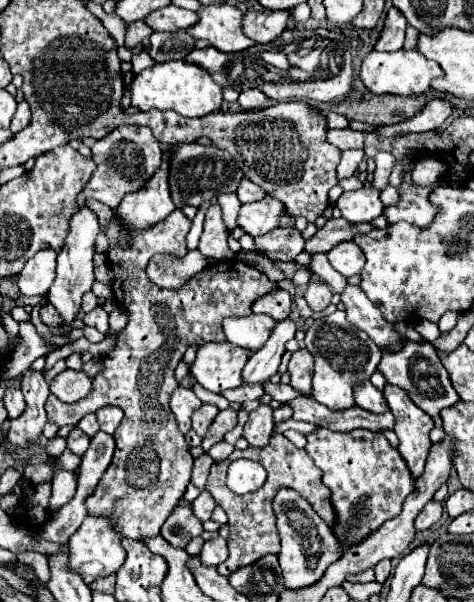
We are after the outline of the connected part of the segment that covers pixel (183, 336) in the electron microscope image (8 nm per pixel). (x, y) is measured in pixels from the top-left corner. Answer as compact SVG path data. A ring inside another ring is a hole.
M175 210L159 222L159 226L135 234L131 246L119 246L123 222L113 214L105 224L105 236L109 240L107 260L115 272L111 288L115 300L129 312L129 322L121 330L115 348L103 356L103 370L93 378L93 388L87 398L63 404L55 396L49 396L45 402L47 418L57 426L77 426L87 412L97 412L109 404L119 406L125 412L125 418L115 432L117 450L113 462L103 474L95 494L87 498L87 512L111 518L115 530L133 540L155 538L163 522L179 506L185 488L191 482L193 456L189 454L189 444L183 434L179 434L175 416L169 408L169 398L179 386L175 380L177 362L191 344L223 342L225 334L221 322L227 316L249 316L251 304L257 298L277 290L277 284L263 272L242 261L239 262L241 266L235 266L231 261L207 266L191 278L191 282L175 290L155 286L145 274L149 260L159 252L177 258L185 256L189 228L191 220L181 210ZM143 444L151 444L153 452L143 452Z

